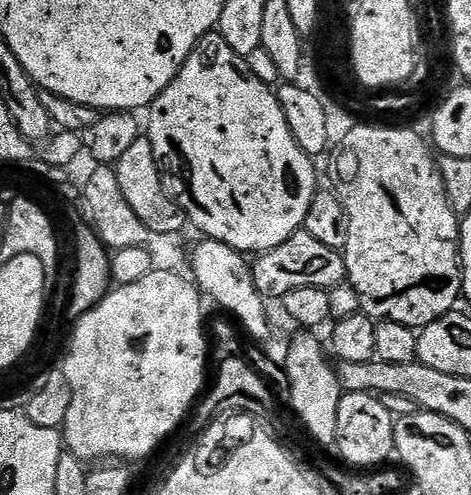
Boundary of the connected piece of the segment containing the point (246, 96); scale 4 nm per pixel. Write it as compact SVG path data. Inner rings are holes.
M211 32L205 34L200 41L196 44L196 48L188 56L188 60L180 68L180 72L175 76L168 84L168 88L164 88L164 92L160 92L160 96L154 99L148 107L148 113L150 113L150 131L148 131L148 137L152 144L152 152L156 152L156 164L160 168L160 176L162 177L162 183L164 188L171 194L171 196L178 201L180 208L186 213L189 225L195 226L199 230L199 235L211 238L217 242L223 242L228 244L232 248L236 248L240 253L247 256L257 256L259 254L267 254L272 248L280 248L280 244L284 244L284 240L288 240L296 231L303 229L306 224L306 217L308 216L308 208L312 208L312 200L320 189L320 183L318 183L318 174L314 171L315 159L304 152L304 148L300 148L300 144L296 144L296 136L292 136L292 132L288 128L288 120L284 120L284 108L280 108L280 100L277 93L271 87L264 84L264 80L260 80L260 76L256 76L256 72L252 72L252 68L246 62L243 55L232 52L232 48L228 48L228 44L222 38L221 34L217 32Z

